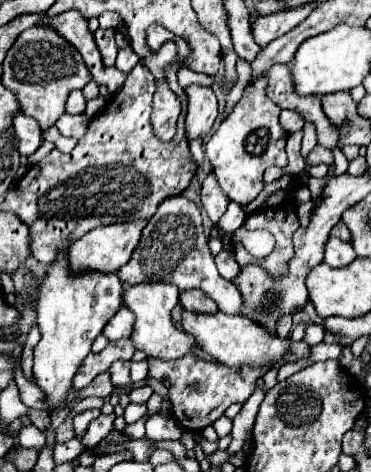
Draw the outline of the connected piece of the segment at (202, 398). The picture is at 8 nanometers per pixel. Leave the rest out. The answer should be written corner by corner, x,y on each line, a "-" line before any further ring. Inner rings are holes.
185,355
181,359
171,359
171,361
149,357
147,363
149,363
149,377
159,379
169,389
173,417
179,419
179,423
191,431
203,431
207,425
217,421
231,403
243,405
251,397
255,389
255,381
271,369
269,365
267,367
249,367
249,365
227,367
221,363
197,359
193,355
-
179,383
183,385
187,383
187,387
177,387

